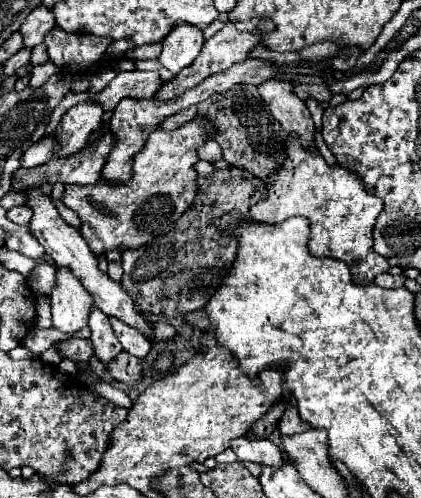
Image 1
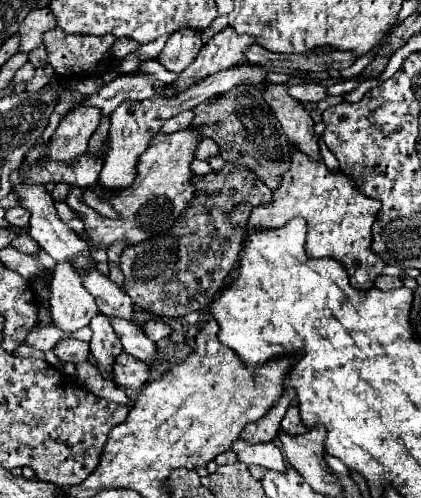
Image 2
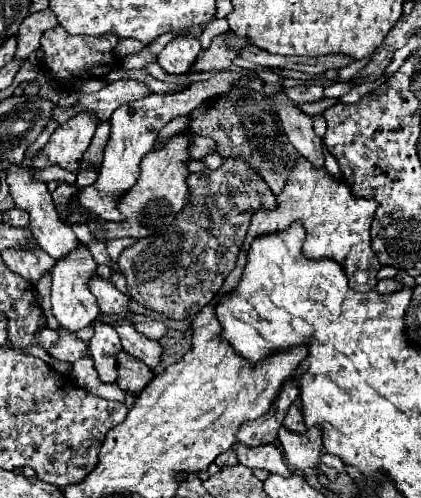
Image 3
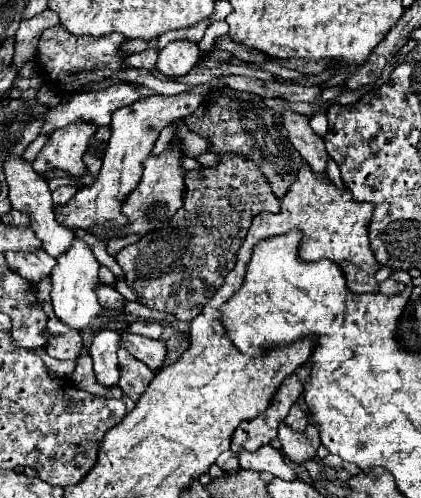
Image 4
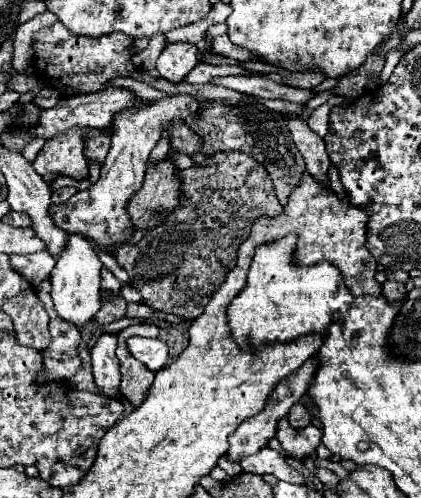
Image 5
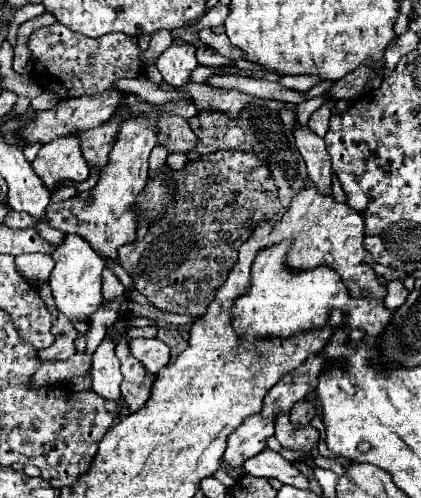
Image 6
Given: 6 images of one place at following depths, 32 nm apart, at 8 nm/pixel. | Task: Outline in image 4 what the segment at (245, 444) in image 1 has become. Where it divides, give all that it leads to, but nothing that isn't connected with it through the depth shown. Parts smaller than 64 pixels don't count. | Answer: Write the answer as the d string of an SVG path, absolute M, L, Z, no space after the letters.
M262 446L256 452L242 452L240 454L240 466L244 470L254 470L254 472L270 472L282 480L296 480L300 478L294 468L290 468L284 462L284 456L280 450L274 450L272 446Z

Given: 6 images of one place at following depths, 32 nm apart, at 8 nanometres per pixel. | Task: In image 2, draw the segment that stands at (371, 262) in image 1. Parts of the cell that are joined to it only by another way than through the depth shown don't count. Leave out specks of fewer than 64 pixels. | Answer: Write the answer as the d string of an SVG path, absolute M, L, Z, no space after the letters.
M294 152L290 172L282 178L282 186L274 192L272 204L262 204L252 210L248 228L282 228L292 218L304 218L308 226L308 240L304 250L312 258L334 258L350 276L350 284L358 290L374 286L376 276L382 272L386 262L372 252L370 226L380 210L380 200L364 196L358 186L342 172L330 172L324 162L314 162L302 152Z

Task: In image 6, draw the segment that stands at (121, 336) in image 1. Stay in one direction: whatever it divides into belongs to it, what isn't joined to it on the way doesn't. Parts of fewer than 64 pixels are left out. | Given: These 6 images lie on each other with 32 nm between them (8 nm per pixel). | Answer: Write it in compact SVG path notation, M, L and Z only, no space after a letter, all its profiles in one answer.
M134 338L130 342L130 350L134 358L138 358L144 364L144 368L152 374L158 374L158 370L170 362L170 348L158 338L154 340Z

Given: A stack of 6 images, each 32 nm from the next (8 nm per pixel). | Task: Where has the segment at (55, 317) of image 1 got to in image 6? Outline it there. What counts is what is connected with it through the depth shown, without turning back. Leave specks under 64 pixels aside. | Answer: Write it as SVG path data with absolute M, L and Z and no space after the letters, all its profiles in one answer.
M66 234L64 244L60 244L60 248L52 254L56 266L50 274L50 288L52 288L52 296L58 304L58 310L66 316L66 318L90 318L90 314L94 314L100 306L102 306L102 270L106 266L106 262L90 248L90 244L86 240L82 240L76 234Z

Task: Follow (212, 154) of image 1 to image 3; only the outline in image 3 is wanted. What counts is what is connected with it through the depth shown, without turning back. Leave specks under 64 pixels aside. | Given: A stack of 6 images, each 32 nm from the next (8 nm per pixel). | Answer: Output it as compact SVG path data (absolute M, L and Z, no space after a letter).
M192 136L192 148L190 148L190 158L194 160L200 160L202 156L214 152L214 142L210 138L202 138L202 136Z

